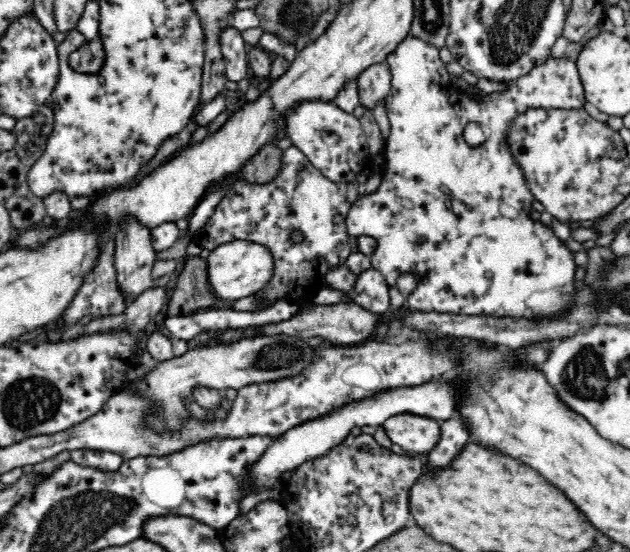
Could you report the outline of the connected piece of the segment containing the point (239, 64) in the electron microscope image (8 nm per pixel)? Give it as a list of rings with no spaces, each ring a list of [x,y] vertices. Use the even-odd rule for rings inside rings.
[[[231,27],[221,30],[220,49],[226,67],[226,76],[229,81],[241,81],[247,77],[249,63],[247,53],[249,46],[239,30]]]

